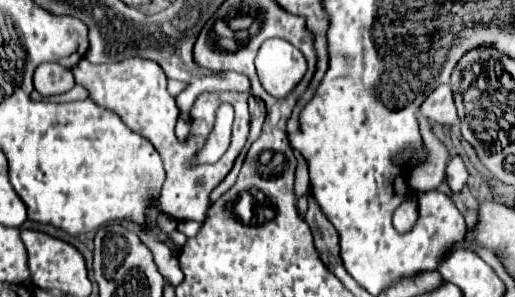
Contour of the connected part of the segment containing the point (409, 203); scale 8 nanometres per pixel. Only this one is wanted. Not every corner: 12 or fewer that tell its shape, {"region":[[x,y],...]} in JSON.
{"region":[[406,200],[394,212],[398,232],[412,230],[418,216],[416,200]]}

